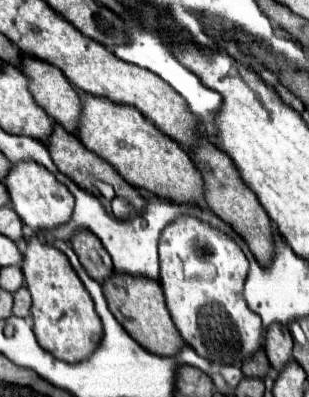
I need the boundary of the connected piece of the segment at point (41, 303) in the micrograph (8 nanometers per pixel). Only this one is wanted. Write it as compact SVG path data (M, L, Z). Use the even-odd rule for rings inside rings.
M36 234L26 238L26 242L28 248L24 252L22 272L32 294L32 318L38 344L64 362L74 364L88 358L102 340L102 322L94 310L88 290L72 270L70 260L64 256L64 252L42 242Z

